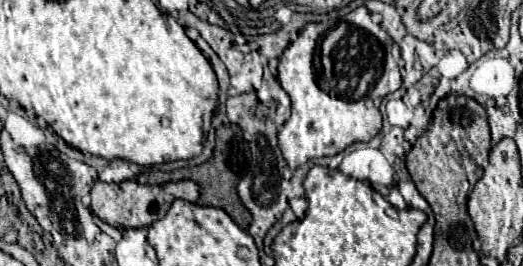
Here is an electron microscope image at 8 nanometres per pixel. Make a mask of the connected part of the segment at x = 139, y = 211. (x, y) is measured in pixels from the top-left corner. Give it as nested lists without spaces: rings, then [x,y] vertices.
[[[125,180],[121,184],[107,184],[107,182],[95,182],[91,188],[91,210],[95,216],[99,216],[103,222],[115,228],[147,228],[155,220],[161,220],[165,212],[169,210],[171,202],[175,198],[195,202],[199,198],[199,186],[193,180],[179,180],[175,182],[175,190],[169,188],[169,184],[163,186],[149,186],[149,184],[137,184],[133,180]]]

